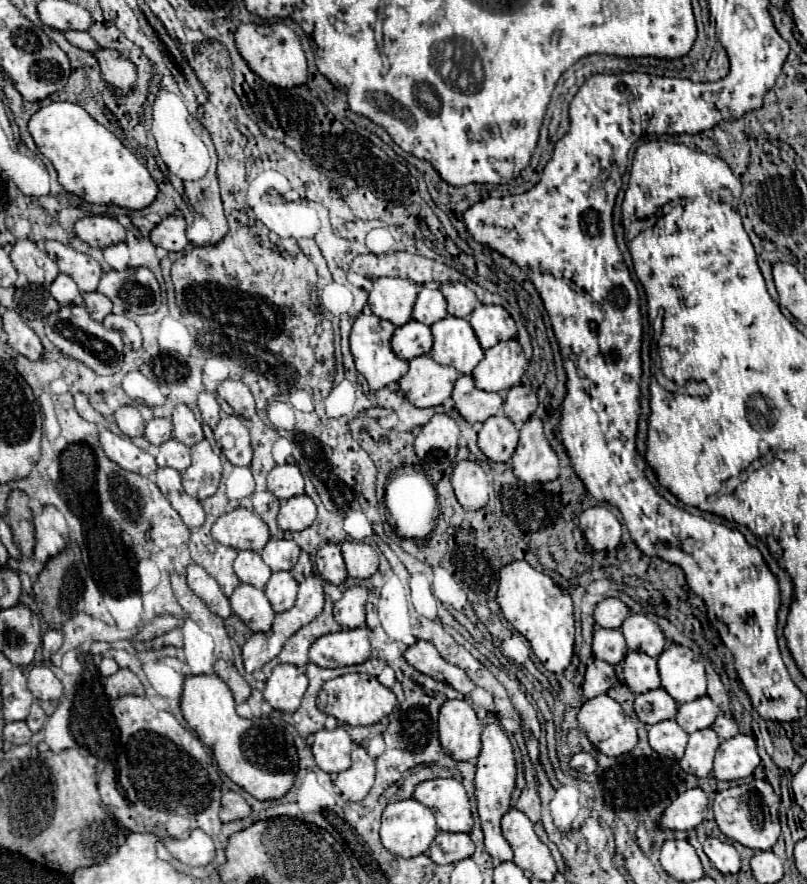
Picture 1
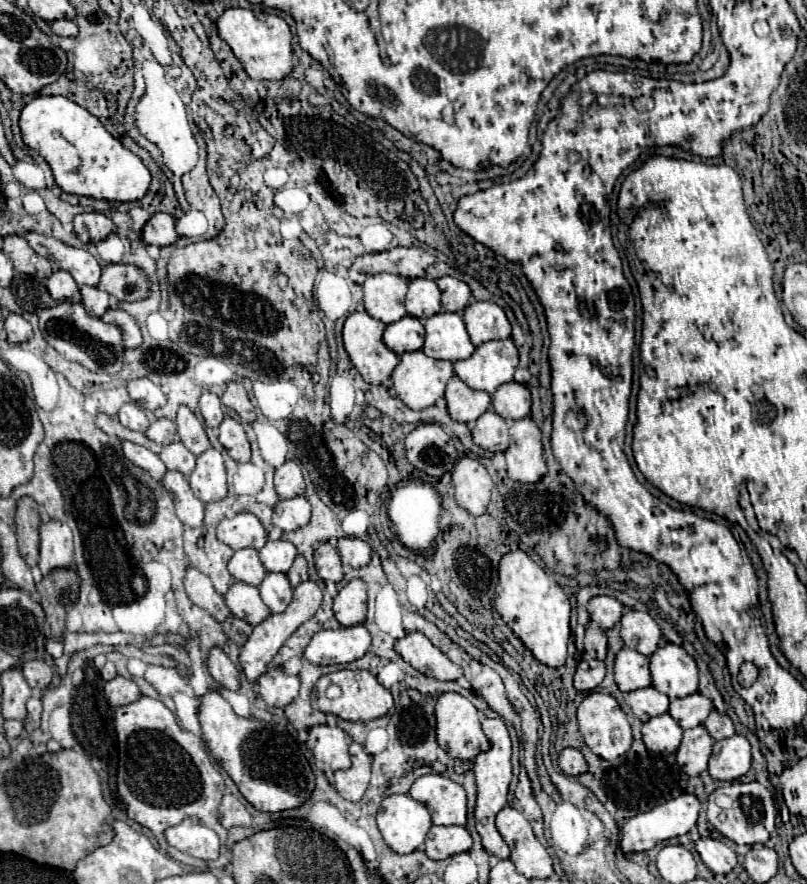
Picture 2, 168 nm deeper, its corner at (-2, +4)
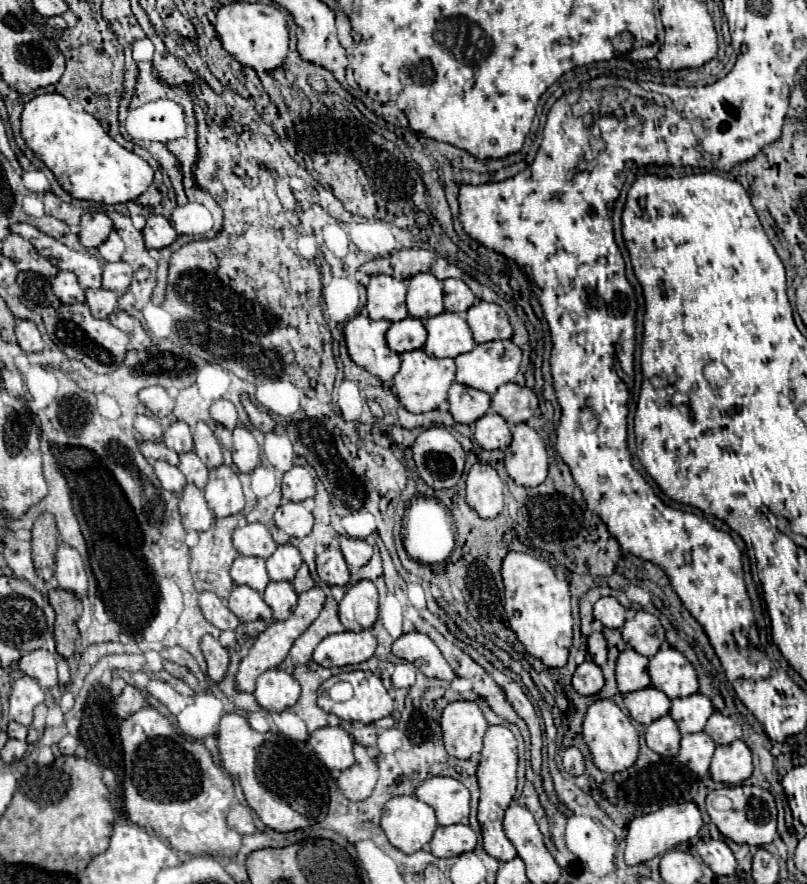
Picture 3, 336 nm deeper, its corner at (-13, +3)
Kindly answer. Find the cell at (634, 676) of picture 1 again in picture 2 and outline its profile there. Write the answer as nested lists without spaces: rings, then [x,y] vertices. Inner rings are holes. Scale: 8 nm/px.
[[[623,647],[615,657],[615,681],[623,693],[651,685],[649,657]]]

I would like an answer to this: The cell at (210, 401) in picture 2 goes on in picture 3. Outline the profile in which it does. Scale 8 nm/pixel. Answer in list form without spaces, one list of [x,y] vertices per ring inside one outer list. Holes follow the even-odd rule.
[[[230,400],[214,402],[212,408],[210,408],[210,414],[218,424],[222,424],[228,430],[234,430],[238,426],[238,412],[236,412],[236,406]]]

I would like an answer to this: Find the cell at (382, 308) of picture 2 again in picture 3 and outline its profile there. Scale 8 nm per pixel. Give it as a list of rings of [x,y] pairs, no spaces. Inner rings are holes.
[[[370,276],[368,290],[368,302],[366,310],[372,320],[388,320],[398,322],[408,316],[406,310],[406,284],[402,280],[396,280],[392,276]]]

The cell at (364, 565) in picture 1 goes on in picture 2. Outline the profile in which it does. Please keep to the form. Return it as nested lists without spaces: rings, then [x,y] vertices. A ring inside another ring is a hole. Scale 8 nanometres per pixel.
[[[343,537],[343,539],[337,541],[337,549],[341,553],[341,561],[351,565],[353,569],[365,567],[371,561],[371,547],[363,539]]]

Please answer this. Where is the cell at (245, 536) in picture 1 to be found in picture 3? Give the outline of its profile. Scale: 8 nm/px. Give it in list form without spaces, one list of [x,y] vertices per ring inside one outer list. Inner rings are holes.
[[[246,524],[244,528],[234,530],[234,548],[242,556],[260,556],[260,558],[270,558],[276,550],[276,542],[272,540],[272,534],[264,524]]]

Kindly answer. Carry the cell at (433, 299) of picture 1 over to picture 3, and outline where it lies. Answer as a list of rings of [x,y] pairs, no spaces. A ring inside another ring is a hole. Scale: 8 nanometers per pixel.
[[[416,274],[408,280],[406,306],[408,314],[418,320],[428,320],[444,312],[442,284],[432,274]]]

